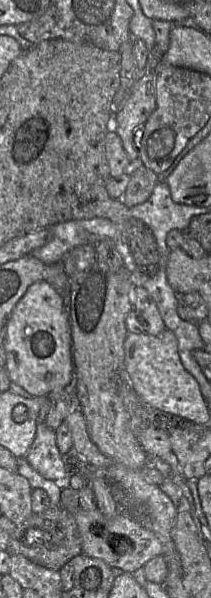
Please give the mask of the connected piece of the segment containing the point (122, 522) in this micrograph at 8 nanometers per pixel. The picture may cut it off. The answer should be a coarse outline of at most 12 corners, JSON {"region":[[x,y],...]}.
{"region":[[98,509],[73,515],[82,553],[132,573],[162,555],[155,533]]}

